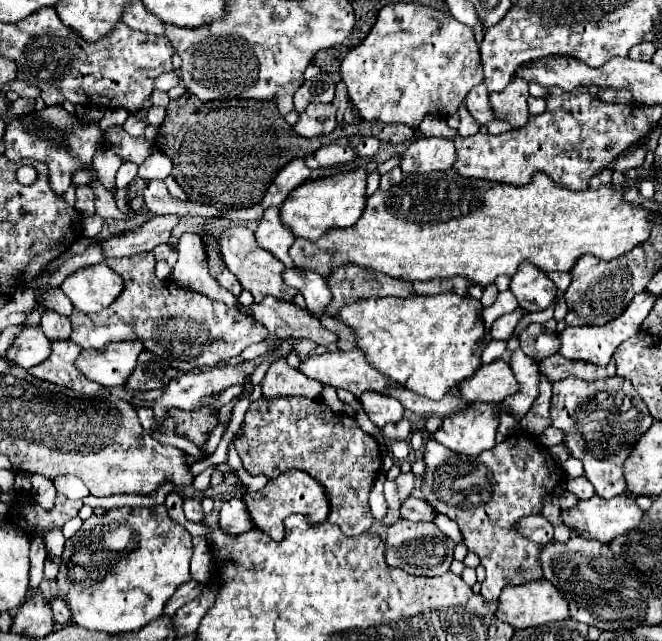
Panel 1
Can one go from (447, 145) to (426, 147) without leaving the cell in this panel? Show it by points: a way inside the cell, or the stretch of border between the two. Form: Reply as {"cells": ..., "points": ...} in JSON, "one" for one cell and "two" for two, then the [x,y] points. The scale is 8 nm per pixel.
{"cells":"one","points":[[432,144]]}

